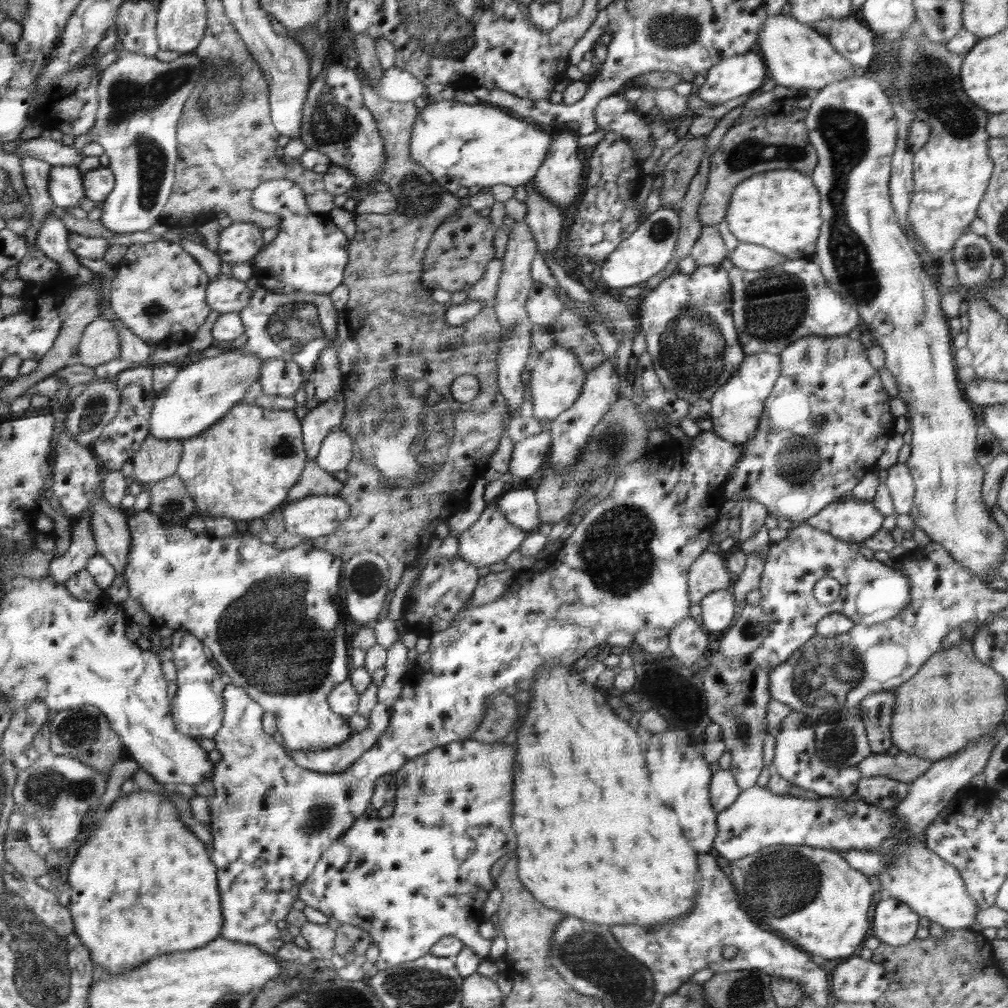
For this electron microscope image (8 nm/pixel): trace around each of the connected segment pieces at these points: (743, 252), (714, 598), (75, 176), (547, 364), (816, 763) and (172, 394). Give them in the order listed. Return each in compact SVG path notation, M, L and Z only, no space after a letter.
M739 242L736 249L730 253L734 267L754 272L784 264L788 258L758 244Z
M730 589L711 592L699 605L702 608L699 623L707 633L726 631L733 624L736 606Z
M52 166L48 193L55 206L79 206L78 200L86 198L80 171L74 166Z
M555 344L552 348L541 352L530 365L528 390L533 397L533 403L528 408L531 415L538 420L554 421L581 397L581 389L585 385L587 373L581 367L577 355L569 348Z
M794 710L783 720L780 734L775 737L772 771L793 785L812 790L822 797L847 797L856 793L861 779L858 766L840 769L824 764L815 749L814 724L815 720L808 714Z
M228 351L190 365L180 365L170 387L154 397L148 436L168 440L201 435L245 399L249 389L259 382L263 366L264 361L258 355L242 351Z

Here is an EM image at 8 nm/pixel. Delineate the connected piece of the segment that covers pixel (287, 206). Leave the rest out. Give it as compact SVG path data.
M288 179L262 182L253 194L253 207L262 212L279 213L281 216L276 236L251 258L253 277L258 279L260 286L278 294L302 291L329 295L342 285L344 269L348 264L346 236L334 226L330 212L314 214L314 211L309 209L305 201L305 192L296 182Z

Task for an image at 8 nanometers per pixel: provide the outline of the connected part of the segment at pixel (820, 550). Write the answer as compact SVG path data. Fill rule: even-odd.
M803 522L794 525L784 540L773 543L764 561L761 579L757 588L761 594L761 600L758 605L766 615L769 633L762 641L762 644L750 656L760 668L764 668L768 672L786 662L794 652L798 651L803 644L806 644L816 633L816 621L830 613L843 614L853 620L855 624L872 626L894 618L911 601L911 586L903 572L890 568L886 561L864 557L858 551L858 545L854 542L839 540ZM825 576L836 578L841 586L839 596L828 606L816 602L813 595L814 584Z

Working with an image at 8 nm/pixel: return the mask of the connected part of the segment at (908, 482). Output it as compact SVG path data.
M897 463L888 468L885 485L889 488L894 514L906 514L913 507L915 486L910 470L905 464Z

